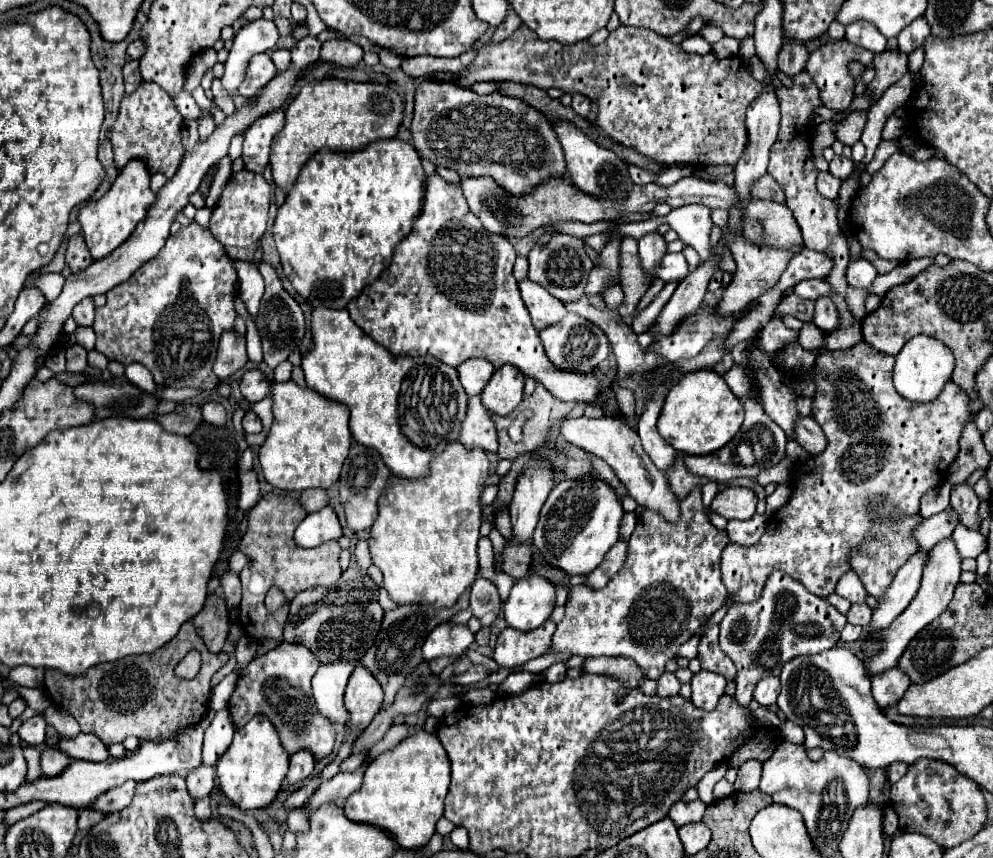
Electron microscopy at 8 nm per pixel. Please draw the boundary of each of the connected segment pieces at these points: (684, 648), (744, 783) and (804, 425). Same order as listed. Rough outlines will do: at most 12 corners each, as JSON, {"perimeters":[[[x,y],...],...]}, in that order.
{"perimeters":[[[698,636],[678,648],[676,658],[696,658]],[[756,758],[740,766],[734,790],[758,788],[762,762]],[[812,418],[796,422],[796,442],[812,456],[826,450],[826,436]]]}

